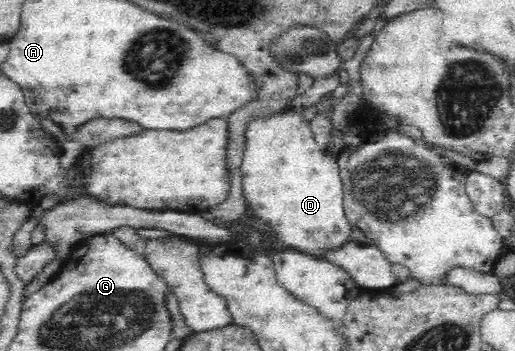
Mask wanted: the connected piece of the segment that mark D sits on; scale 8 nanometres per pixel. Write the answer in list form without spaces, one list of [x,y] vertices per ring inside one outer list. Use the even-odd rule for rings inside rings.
[[[285,108],[249,121],[240,167],[242,193],[255,216],[277,234],[287,249],[321,256],[356,236],[344,215],[339,166],[317,143],[310,121],[304,121],[301,114]]]

